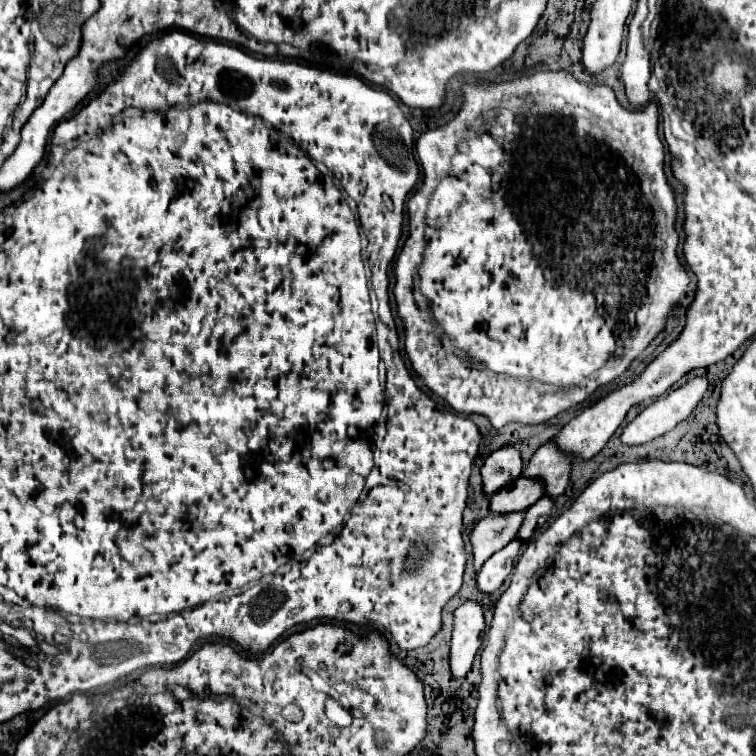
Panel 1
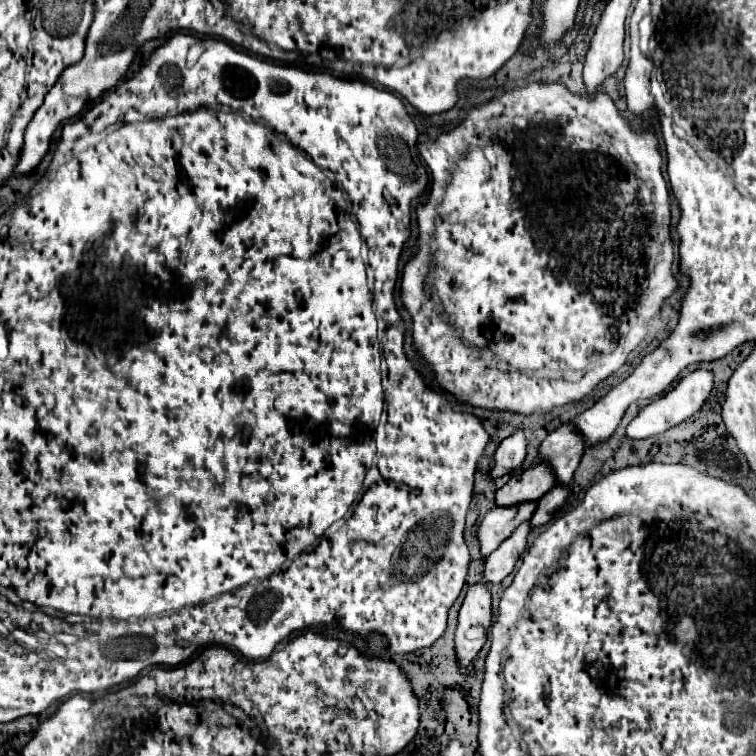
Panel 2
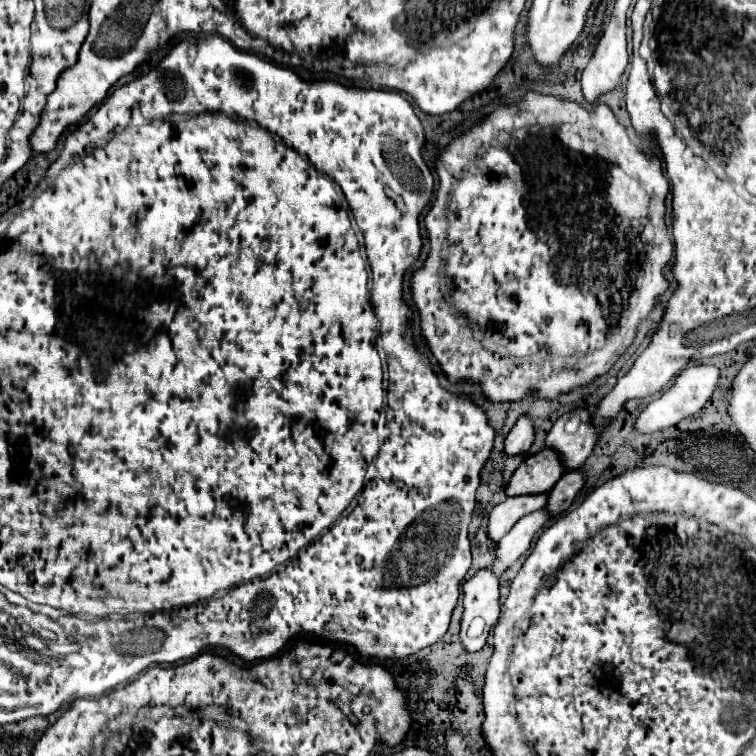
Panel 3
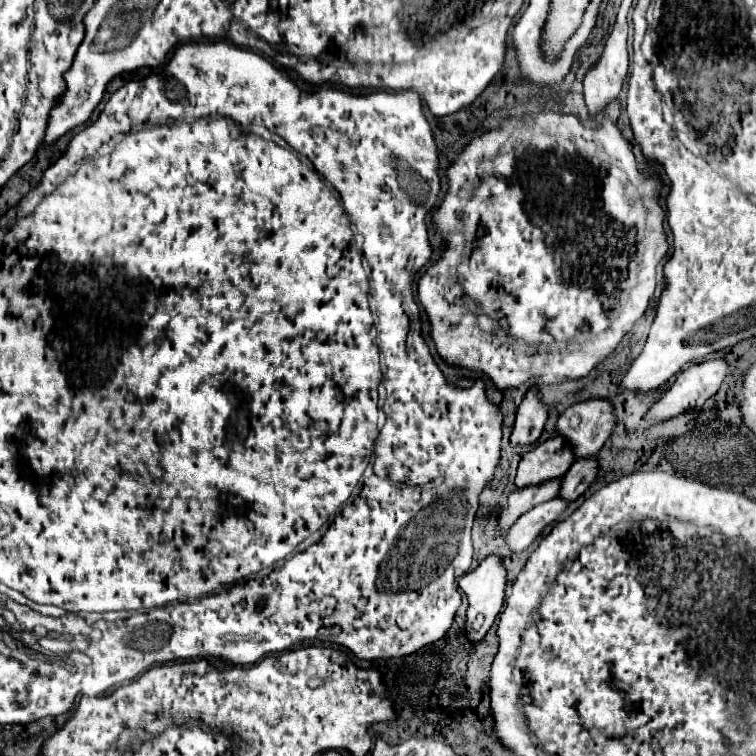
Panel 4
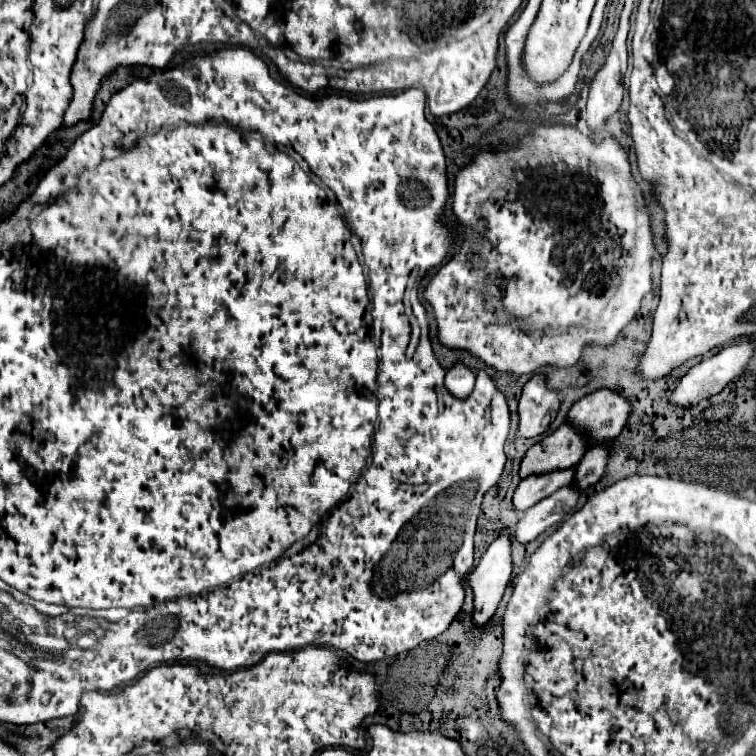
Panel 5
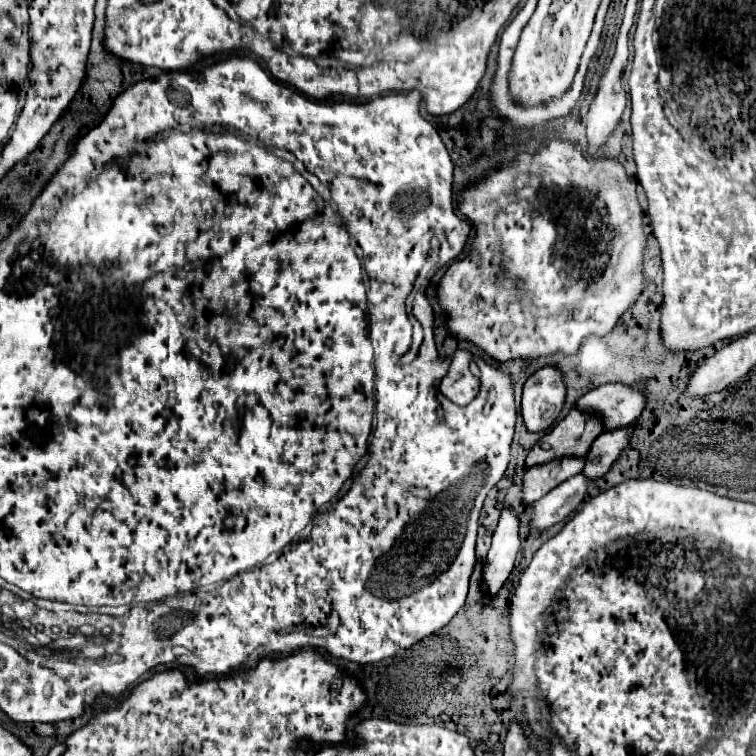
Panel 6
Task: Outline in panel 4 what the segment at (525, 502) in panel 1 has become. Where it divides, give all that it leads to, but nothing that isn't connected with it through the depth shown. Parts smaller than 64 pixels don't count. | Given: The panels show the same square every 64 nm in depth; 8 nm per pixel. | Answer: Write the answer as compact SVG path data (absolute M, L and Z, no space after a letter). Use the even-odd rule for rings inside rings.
M560 436L546 440L538 448L530 450L518 466L514 488L526 488L526 486L536 486L544 484L548 480L560 478L566 474L566 470L572 466L572 448L568 442Z

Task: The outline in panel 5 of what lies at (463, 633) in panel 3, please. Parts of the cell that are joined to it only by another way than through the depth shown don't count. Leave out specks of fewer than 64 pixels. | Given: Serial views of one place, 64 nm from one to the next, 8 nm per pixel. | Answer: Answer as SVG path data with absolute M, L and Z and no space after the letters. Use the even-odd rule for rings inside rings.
M500 536L492 542L480 564L466 576L466 584L474 594L472 622L476 628L484 628L502 600L512 574L510 536Z

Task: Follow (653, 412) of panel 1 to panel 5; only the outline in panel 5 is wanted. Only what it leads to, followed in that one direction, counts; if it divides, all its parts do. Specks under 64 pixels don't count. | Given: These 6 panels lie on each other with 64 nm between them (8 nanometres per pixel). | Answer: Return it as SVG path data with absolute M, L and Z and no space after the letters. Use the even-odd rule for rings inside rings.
M742 342L742 344L734 344L734 346L728 346L724 350L720 350L718 354L702 360L700 364L692 366L678 382L678 386L674 388L668 404L672 406L692 406L692 404L698 404L700 400L704 398L710 398L714 394L718 394L732 378L736 378L738 374L742 374L744 366L750 362L752 358L752 344L750 342Z

